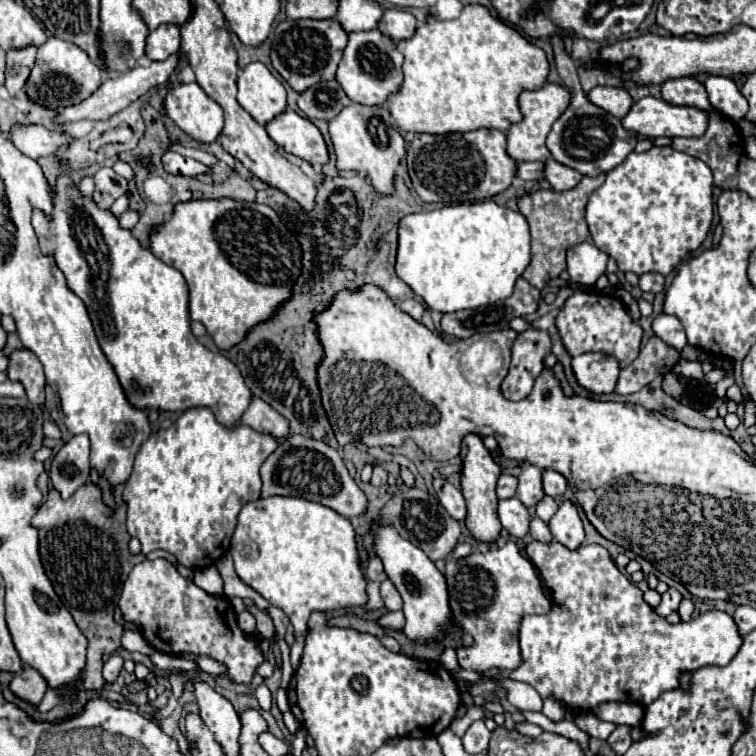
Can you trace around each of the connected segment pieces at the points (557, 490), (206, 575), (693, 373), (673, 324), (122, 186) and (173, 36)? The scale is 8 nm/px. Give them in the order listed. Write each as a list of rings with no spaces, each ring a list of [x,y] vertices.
[[[543,470],[543,490],[547,496],[559,498],[559,496],[563,496],[565,488],[567,488],[567,480],[563,474],[559,474],[555,470]]]
[[[215,566],[194,570],[193,582],[211,596],[223,594],[223,579]]]
[[[679,358],[679,360],[675,362],[675,366],[671,368],[671,372],[677,374],[677,376],[683,376],[683,378],[695,378],[695,380],[703,378],[701,362],[689,362],[689,360],[685,360],[685,358]]]
[[[659,314],[653,320],[653,332],[657,334],[657,338],[661,338],[669,348],[681,352],[687,344],[685,332],[681,322],[677,322],[677,318],[669,318],[669,314]]]
[[[99,168],[95,172],[95,192],[93,192],[93,198],[99,206],[105,206],[105,208],[111,208],[111,204],[127,192],[127,180],[119,174],[113,172],[113,168]]]
[[[161,24],[157,30],[149,32],[145,54],[149,60],[165,60],[171,54],[179,52],[181,34],[175,24]]]

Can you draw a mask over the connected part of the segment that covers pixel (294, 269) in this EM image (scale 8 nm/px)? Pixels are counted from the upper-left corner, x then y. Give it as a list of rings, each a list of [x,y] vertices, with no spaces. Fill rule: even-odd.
[[[191,200],[175,206],[169,222],[155,228],[151,234],[151,252],[165,264],[177,268],[189,284],[189,314],[191,320],[203,322],[209,336],[221,350],[237,346],[251,328],[275,318],[277,308],[293,296],[293,284],[301,276],[301,244],[279,214],[257,202],[221,200]]]

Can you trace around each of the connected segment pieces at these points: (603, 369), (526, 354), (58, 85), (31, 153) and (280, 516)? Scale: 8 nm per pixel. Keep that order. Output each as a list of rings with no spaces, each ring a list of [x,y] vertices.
[[[581,354],[571,360],[571,368],[579,386],[593,394],[611,394],[619,376],[619,364],[607,354]]]
[[[529,328],[519,332],[511,348],[511,366],[501,382],[501,394],[507,400],[523,400],[537,376],[543,372],[543,356],[551,352],[551,340],[547,332]]]
[[[51,36],[47,38],[45,44],[37,48],[37,60],[25,82],[25,92],[29,100],[35,104],[61,110],[89,98],[101,86],[101,80],[103,80],[101,68],[87,56],[85,50],[71,42]]]
[[[13,124],[13,128],[9,130],[9,138],[23,154],[33,160],[51,156],[69,142],[67,134],[47,130],[41,124]]]
[[[259,498],[239,512],[239,522],[231,538],[231,556],[239,578],[257,590],[269,604],[281,608],[293,624],[295,646],[303,644],[307,620],[313,610],[339,610],[347,606],[363,606],[367,602],[365,578],[357,558],[355,532],[351,522],[335,510],[309,502],[305,498]]]

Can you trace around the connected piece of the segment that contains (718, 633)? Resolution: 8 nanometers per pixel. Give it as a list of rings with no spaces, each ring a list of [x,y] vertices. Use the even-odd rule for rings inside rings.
[[[533,540],[527,544],[525,552],[551,590],[551,610],[547,614],[521,618],[521,666],[509,672],[507,678],[531,684],[543,700],[555,698],[577,714],[589,714],[603,702],[649,706],[663,692],[679,688],[679,676],[683,672],[695,672],[703,666],[727,666],[741,648],[743,638],[737,634],[733,618],[725,612],[709,610],[689,622],[667,622],[643,600],[643,592],[619,572],[607,550],[599,544],[565,550],[559,542],[545,544]]]

